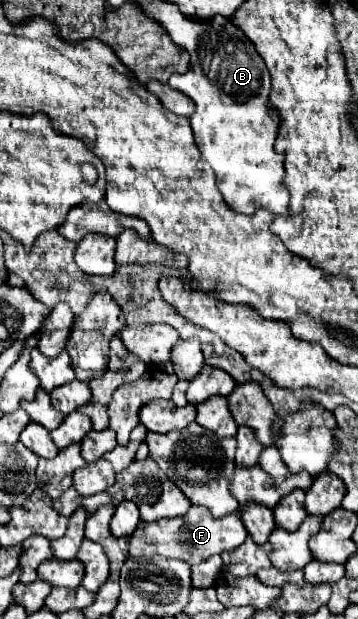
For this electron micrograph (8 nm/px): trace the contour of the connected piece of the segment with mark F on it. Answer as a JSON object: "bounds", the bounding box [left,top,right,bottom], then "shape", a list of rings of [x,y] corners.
{"bounds":[130,506,248,564],"shape":[[[192,506],[188,514],[180,518],[162,518],[156,522],[140,524],[130,536],[130,556],[132,558],[152,558],[156,554],[166,558],[176,558],[186,564],[198,564],[214,554],[222,554],[224,550],[232,550],[246,540],[248,532],[240,522],[238,514],[228,514],[222,518],[214,518],[202,506]]]}

